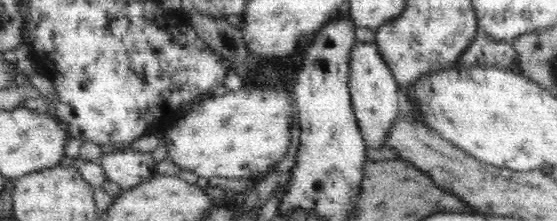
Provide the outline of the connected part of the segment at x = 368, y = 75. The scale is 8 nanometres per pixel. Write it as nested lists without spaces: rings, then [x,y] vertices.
[[[356,42],[349,53],[349,94],[359,128],[368,149],[380,149],[388,141],[390,128],[398,119],[398,88],[392,70],[380,55],[375,42]]]

